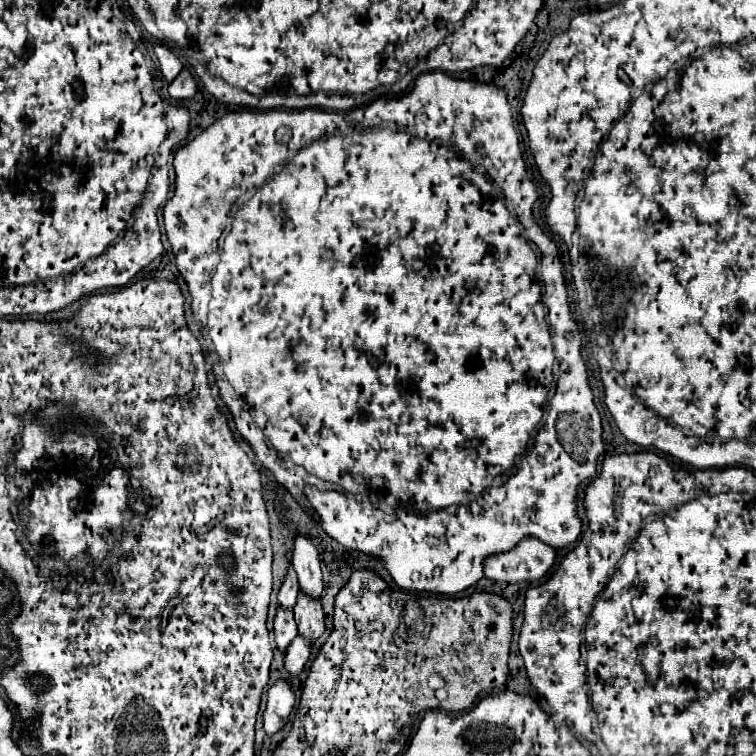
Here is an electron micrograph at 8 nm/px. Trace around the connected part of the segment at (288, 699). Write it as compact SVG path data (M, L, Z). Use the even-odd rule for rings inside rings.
M277 679L267 693L267 709L265 709L265 733L273 735L277 733L285 721L289 719L289 713L295 705L295 691L293 685L287 679Z

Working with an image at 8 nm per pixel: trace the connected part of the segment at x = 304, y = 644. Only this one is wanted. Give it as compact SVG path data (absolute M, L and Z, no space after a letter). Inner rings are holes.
M297 635L285 653L285 667L291 675L299 675L311 655L311 639Z

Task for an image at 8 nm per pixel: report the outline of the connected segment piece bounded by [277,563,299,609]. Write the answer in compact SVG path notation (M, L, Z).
M289 563L289 569L287 569L287 575L283 579L283 585L279 589L279 603L287 609L293 609L295 605L295 599L299 595L299 581L297 581L297 575L295 575L295 569L293 569L293 563Z

